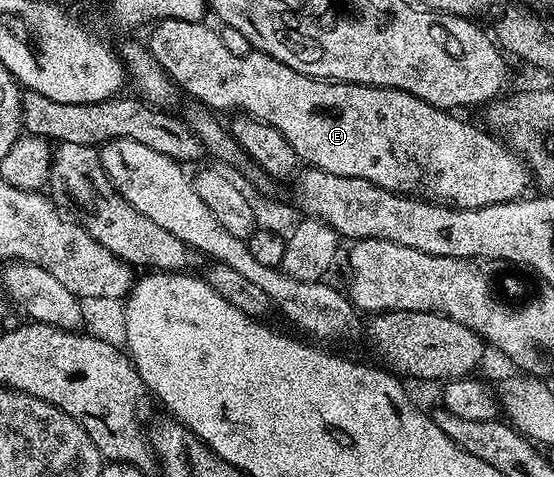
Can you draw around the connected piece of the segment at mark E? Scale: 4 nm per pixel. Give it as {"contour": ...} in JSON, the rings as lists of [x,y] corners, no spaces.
{"contour":[[[169,17],[160,20],[156,25],[159,26],[152,31],[151,41],[149,40],[151,54],[157,59],[159,65],[167,72],[168,77],[171,78],[172,82],[178,88],[180,85],[185,92],[199,100],[196,102],[200,106],[212,111],[235,109],[231,111],[238,111],[240,114],[255,117],[258,121],[264,121],[273,127],[277,127],[277,131],[281,131],[281,135],[285,135],[285,139],[289,139],[289,143],[293,147],[295,154],[299,157],[300,162],[306,163],[308,166],[329,171],[335,175],[369,179],[369,183],[377,183],[377,187],[385,187],[394,193],[404,195],[420,193],[426,195],[428,198],[434,199],[436,202],[450,203],[452,206],[461,209],[480,209],[486,205],[496,205],[497,203],[505,203],[506,201],[518,201],[530,190],[527,188],[530,187],[531,181],[533,182],[533,173],[526,160],[520,154],[516,153],[514,149],[504,144],[498,136],[492,135],[486,128],[483,128],[484,130],[478,129],[477,126],[470,125],[467,121],[462,121],[461,118],[455,117],[459,115],[456,115],[454,112],[433,107],[429,103],[425,103],[421,99],[417,99],[400,89],[382,89],[376,85],[350,85],[347,81],[325,81],[321,77],[301,75],[301,71],[293,71],[293,67],[285,67],[285,63],[281,63],[277,59],[273,59],[269,55],[258,51],[252,51],[245,55],[233,55],[225,47],[222,36],[216,31],[214,33],[207,26],[207,23],[203,21],[186,21],[185,19],[173,19]]]}

